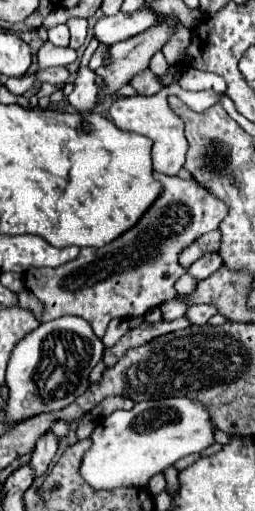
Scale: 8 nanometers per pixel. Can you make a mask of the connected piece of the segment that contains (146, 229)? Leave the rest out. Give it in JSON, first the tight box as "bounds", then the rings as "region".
{"bounds":[25,172,227,338],"region":[[[153,172],[153,178],[157,182],[161,182],[163,190],[131,230],[123,232],[119,238],[115,238],[113,242],[109,242],[103,248],[81,248],[81,252],[75,260],[71,260],[59,268],[31,268],[27,272],[27,276],[25,276],[27,288],[45,306],[43,322],[65,316],[65,314],[81,316],[91,324],[95,334],[99,338],[103,338],[107,332],[107,326],[113,318],[143,316],[149,308],[161,306],[163,302],[173,300],[177,296],[173,284],[187,272],[177,260],[179,252],[183,248],[187,248],[193,240],[197,240],[199,236],[211,232],[211,230],[217,230],[219,222],[227,214],[227,206],[223,206],[221,200],[217,200],[213,194],[209,194],[205,188],[201,188],[193,178],[181,180],[179,176],[165,176],[159,172]]]}

